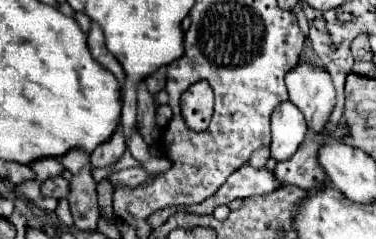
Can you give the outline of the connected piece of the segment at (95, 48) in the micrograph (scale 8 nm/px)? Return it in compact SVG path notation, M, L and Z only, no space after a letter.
M91 22L91 30L89 30L89 50L93 54L93 58L105 66L109 72L113 72L113 76L119 80L119 84L123 86L123 68L121 64L115 60L115 56L111 56L111 52L105 46L105 36L103 30L99 28L99 24Z

